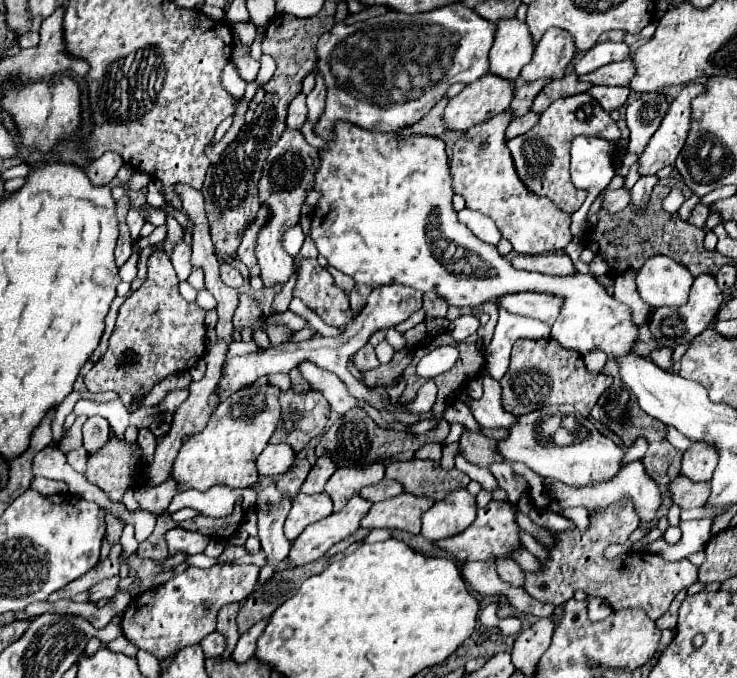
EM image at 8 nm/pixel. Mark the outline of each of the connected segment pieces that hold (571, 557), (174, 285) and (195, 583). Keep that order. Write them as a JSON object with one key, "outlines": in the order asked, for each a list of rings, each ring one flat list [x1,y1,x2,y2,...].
{"outlines":[[[630,501,614,503,602,511,594,513,588,531,568,531,568,533,554,533,556,547,550,549,550,561,542,565,542,573,526,575,526,591,538,591,538,601,562,605,566,599,572,597,576,589,582,589,588,595,598,595,606,599,612,609,642,609,648,613,652,621,664,615,682,589,690,587,698,579,698,567,694,567,688,559,668,563,658,555,642,553,624,553,614,561,604,561,602,553,608,543,626,543,632,531,638,529,638,515]],[[156,249,148,259,148,277,138,291,134,291,122,303,116,319,116,327,108,341,104,357,86,373,84,383,90,393,100,391,128,391,136,399,142,399,152,391,156,383,176,371,186,371,192,357,200,357,206,351,204,345,204,313,206,309,196,303,188,303,178,293,178,277,162,249]],[[214,565,210,569,190,567,160,587,134,597,122,617,122,631,138,649,144,649,158,659,172,655,178,649,200,643,216,629,216,613,222,605,242,601,256,585,256,565]]]}

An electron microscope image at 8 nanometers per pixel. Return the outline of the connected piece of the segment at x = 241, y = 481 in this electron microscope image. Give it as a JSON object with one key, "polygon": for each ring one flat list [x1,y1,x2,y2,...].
{"polygon":[[262,385,244,387,242,391,230,395,230,399,222,401,212,413,208,425,202,431,192,433,180,447,180,453,172,467,172,477,180,483,180,489,208,489,214,483,226,483,240,489,252,487,258,479,254,463,268,445,268,439,274,433,280,417,278,395,278,387]]}

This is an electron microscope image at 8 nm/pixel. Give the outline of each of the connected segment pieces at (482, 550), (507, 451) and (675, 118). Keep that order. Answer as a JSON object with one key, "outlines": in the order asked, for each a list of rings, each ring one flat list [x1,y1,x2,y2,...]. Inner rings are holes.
{"outlines":[[[492,499,484,509,478,509,476,521,466,531,462,531,452,539,442,539,436,545,448,551,458,561,488,561,488,559,498,561,502,557,508,559,520,547,520,527,516,523,516,513,518,509,514,507,514,503]],[[546,407,546,409,538,409,532,411,528,415,518,417,518,423,514,427,510,427,510,437,506,441,498,443,498,451,504,459,508,461,520,461,524,463,528,469,536,471,542,477,550,477,550,479,558,479,566,485,574,485,574,487,586,487,590,483,604,483,614,479,614,475,618,475,618,471,622,469,622,457,624,451,620,445,616,445,610,437,602,435,586,417,578,415,576,411,560,411,560,407],[570,417,574,419,574,429,570,431,570,435,574,437,570,445,558,445,554,443,554,429,550,429,544,437,544,429,542,425,546,425,544,421,556,421,556,429,562,427,564,419]],[[688,83,680,95,670,103,666,117,662,119,656,135,646,145,640,155,640,175,658,173,662,167,672,165,686,143,686,135,690,131,690,115,692,115,692,99,706,91,704,83]]]}

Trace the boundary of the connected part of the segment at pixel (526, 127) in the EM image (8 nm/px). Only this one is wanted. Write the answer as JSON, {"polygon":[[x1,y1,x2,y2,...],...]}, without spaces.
{"polygon":[[528,111,526,115,514,119,514,121,508,125,508,129,506,129,506,139,512,139,512,137,522,135,522,133,528,133,528,131,538,123,538,117,540,117,538,113]]}

